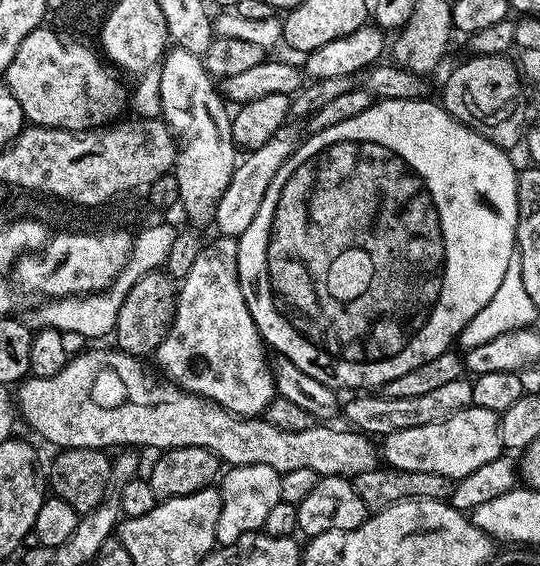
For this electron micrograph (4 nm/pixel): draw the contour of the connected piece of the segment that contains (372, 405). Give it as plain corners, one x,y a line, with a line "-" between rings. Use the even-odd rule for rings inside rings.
461,377
458,381
449,381
439,389
433,389
422,397
386,397
379,393
360,393
357,399
343,404
343,418
348,418
349,428
363,431
369,437
383,437
398,429
410,429
418,425
430,425
473,406
472,383

